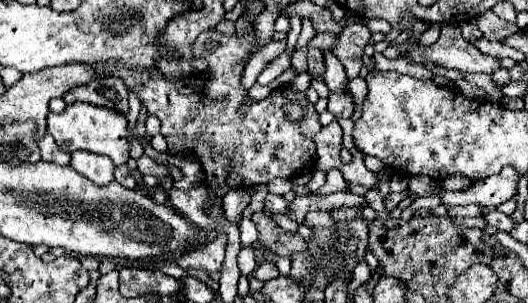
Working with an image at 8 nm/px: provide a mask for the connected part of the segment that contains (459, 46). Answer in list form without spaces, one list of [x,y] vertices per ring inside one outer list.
[[[456,24],[442,26],[442,34],[434,46],[428,46],[428,48],[416,46],[406,54],[406,58],[412,62],[426,60],[426,62],[434,62],[438,66],[454,68],[462,72],[492,74],[500,68],[500,60],[486,56],[480,50],[476,50],[472,44],[468,44],[462,38],[460,26]]]

